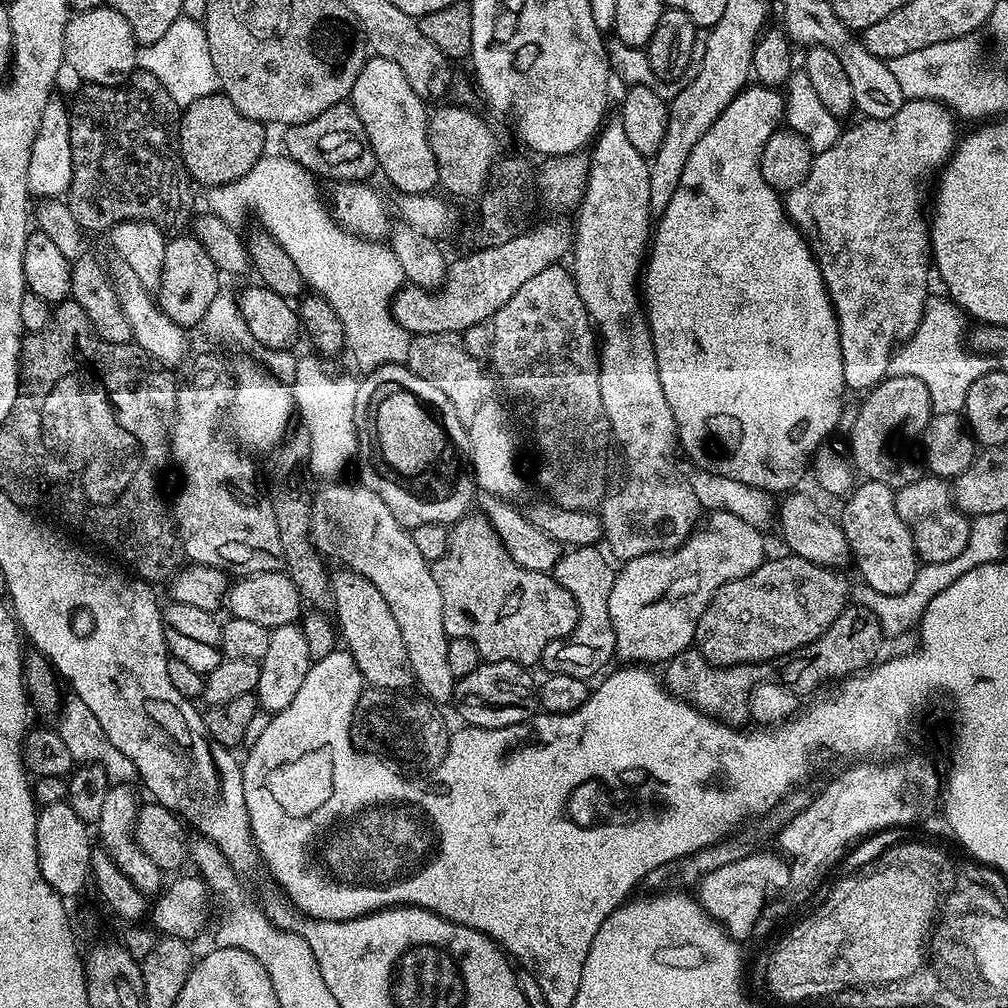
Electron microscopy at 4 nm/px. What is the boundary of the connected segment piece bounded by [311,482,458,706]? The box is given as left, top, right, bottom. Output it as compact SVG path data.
M328 482L324 492L312 496L312 542L321 557L337 560L349 573L366 578L378 586L390 614L402 630L406 654L415 683L433 705L448 704L458 677L450 671L446 646L450 637L444 629L442 592L434 582L430 561L422 558L409 529L396 521L378 494L359 482Z

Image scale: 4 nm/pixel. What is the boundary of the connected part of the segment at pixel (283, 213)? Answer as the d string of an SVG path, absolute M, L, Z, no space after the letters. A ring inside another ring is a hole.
M265 154L242 178L231 180L228 184L209 187L207 192L208 204L212 207L209 208L211 215L220 216L227 224L233 226L239 225L239 220L247 212L253 212L260 219L259 227L281 244L286 254L290 254L290 259L294 261L294 266L298 266L305 285L315 295L330 302L330 306L334 306L334 314L338 314L344 327L347 351L356 352L356 360L364 370L380 368L384 364L404 364L408 359L410 333L398 326L398 322L394 322L390 311L392 297L406 283L398 258L394 258L387 243L369 240L341 227L326 207L325 201L324 204L320 201L320 196L316 193L317 181L302 165L295 164L287 155L279 155Z

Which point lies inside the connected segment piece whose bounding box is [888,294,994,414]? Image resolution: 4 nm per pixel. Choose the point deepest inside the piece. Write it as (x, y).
(935, 354)

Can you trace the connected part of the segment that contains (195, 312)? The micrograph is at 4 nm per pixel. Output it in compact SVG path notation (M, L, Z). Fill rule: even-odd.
M176 234L166 243L166 258L162 258L162 278L158 289L158 303L160 309L182 329L191 329L191 324L199 325L208 315L208 308L214 302L214 298L222 291L222 273L216 267L216 263L206 254L206 246L194 234Z

